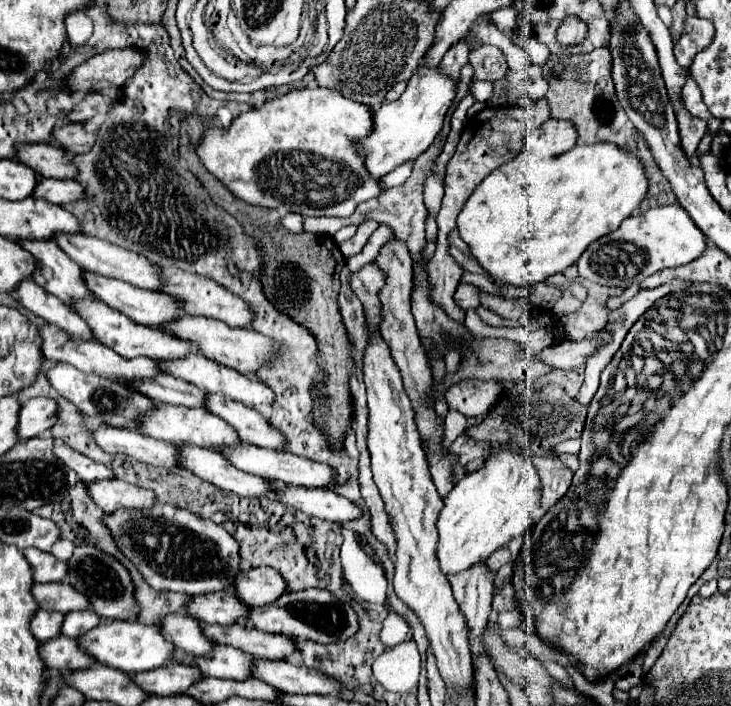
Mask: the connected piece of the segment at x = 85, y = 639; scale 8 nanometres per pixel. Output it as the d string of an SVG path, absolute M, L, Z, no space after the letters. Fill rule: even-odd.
M111 620L109 624L99 624L97 628L89 630L79 638L79 646L99 662L123 670L127 674L137 670L157 670L157 666L165 666L167 662L171 662L177 650L169 640L165 640L165 636L161 634L161 626L147 626L125 620Z

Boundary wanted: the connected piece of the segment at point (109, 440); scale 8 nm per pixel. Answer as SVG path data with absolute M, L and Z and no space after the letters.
M97 426L93 428L97 444L105 452L121 452L127 454L143 464L149 466L161 466L163 470L177 470L177 448L173 444L143 436L135 430L125 430L125 428L111 428L111 426Z

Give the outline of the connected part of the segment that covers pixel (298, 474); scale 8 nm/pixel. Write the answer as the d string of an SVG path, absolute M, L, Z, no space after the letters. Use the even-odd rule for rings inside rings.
M239 446L239 448L221 448L221 452L233 462L233 466L237 466L239 470L243 472L249 472L249 474L257 474L261 478L267 478L267 480L281 480L289 486L303 486L303 488L331 488L337 480L337 472L331 470L331 466L327 464L321 464L321 462L315 462L315 460L309 460L309 458L301 458L293 452L285 452L285 450L265 450L265 448L259 448L259 446Z

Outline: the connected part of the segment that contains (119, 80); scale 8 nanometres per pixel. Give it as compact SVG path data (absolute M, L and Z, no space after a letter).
M133 46L105 50L71 72L69 88L71 92L103 92L109 86L123 86L141 68L141 62L145 62L145 54Z

